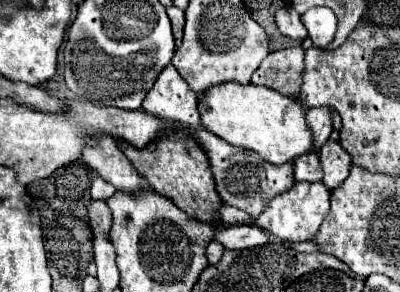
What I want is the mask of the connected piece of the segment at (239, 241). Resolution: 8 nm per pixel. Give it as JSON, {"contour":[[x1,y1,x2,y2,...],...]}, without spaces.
{"contour":[[227,225,219,227,213,237,225,249,251,249,267,243,267,233,255,225]]}

